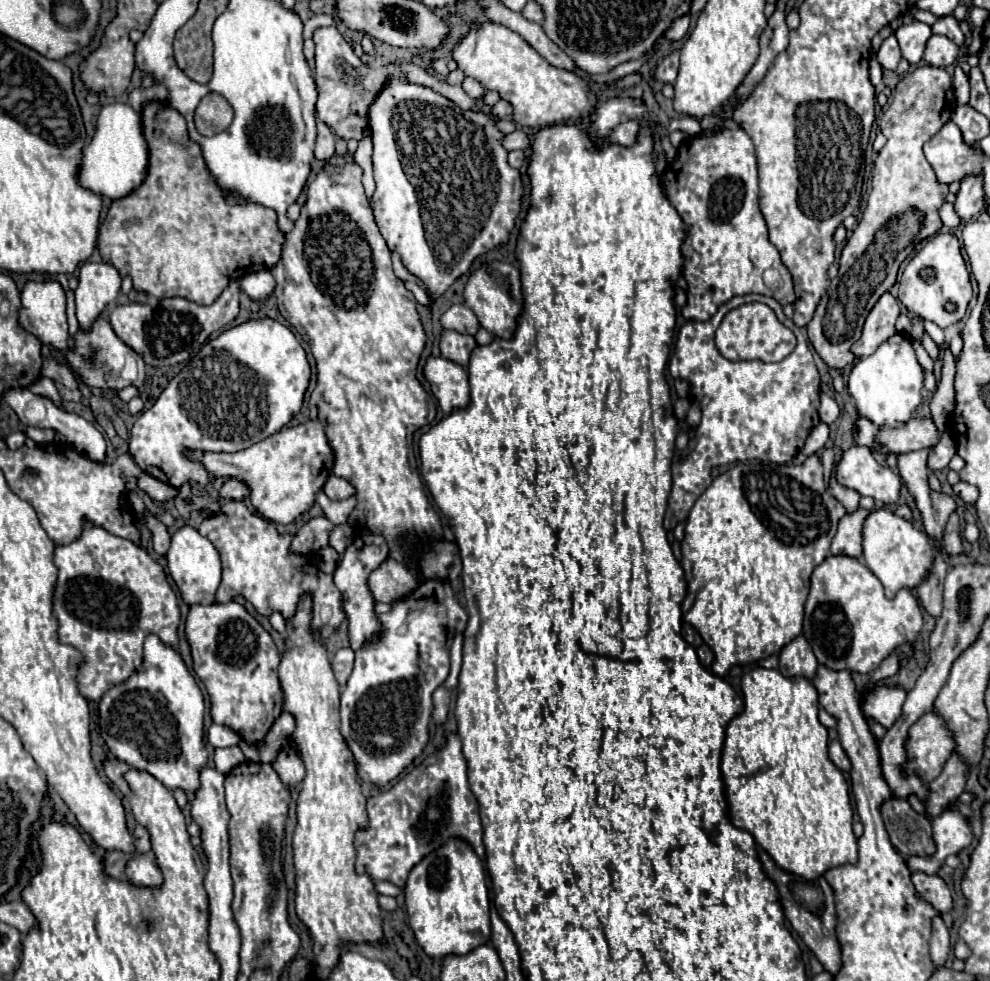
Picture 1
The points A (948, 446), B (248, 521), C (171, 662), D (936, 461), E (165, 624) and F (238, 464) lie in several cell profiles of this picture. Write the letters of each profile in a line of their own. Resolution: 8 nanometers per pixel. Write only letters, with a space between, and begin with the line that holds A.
A D
B
C
E
F

